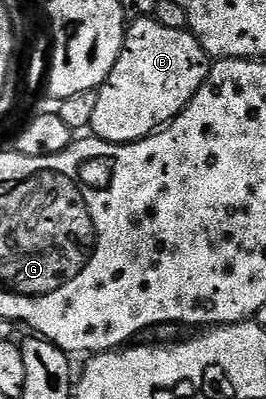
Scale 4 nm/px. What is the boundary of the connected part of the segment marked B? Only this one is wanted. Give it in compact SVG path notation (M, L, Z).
M152 16L133 19L126 27L126 39L116 60L116 68L112 68L108 80L97 89L96 112L92 115L89 133L117 146L144 140L171 122L192 101L210 74L211 65L210 55L189 29L164 28L164 24Z

